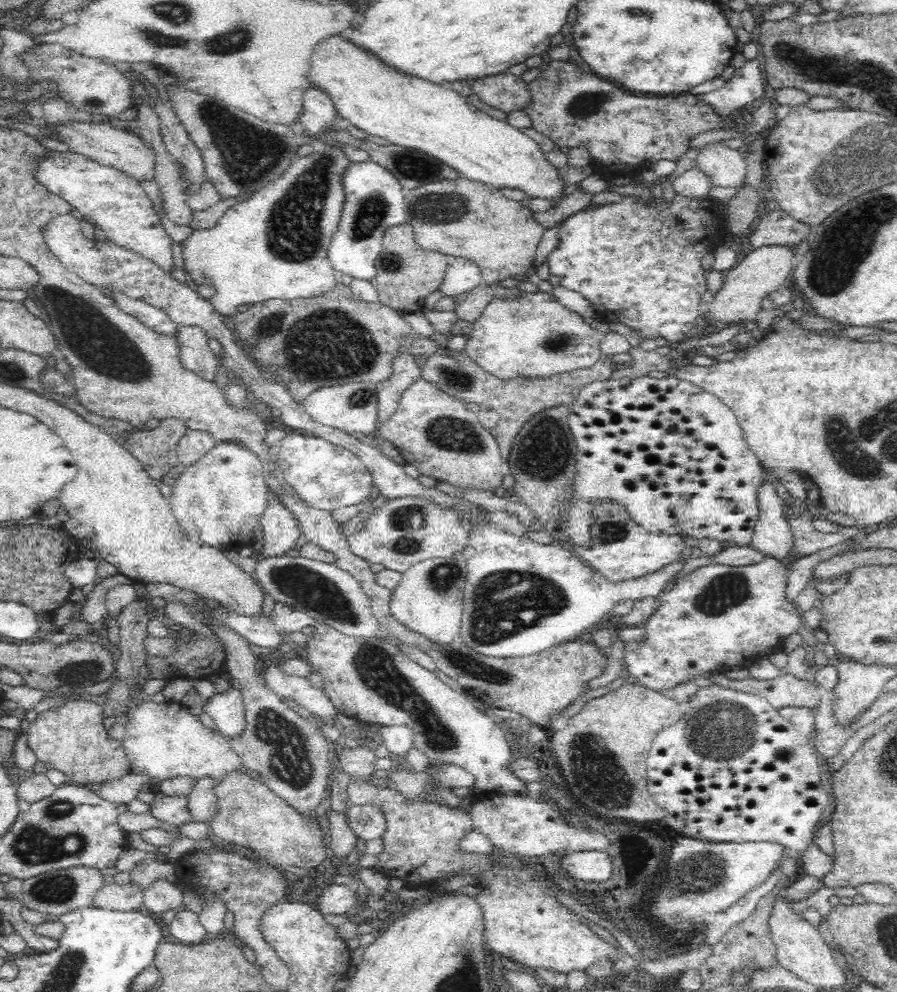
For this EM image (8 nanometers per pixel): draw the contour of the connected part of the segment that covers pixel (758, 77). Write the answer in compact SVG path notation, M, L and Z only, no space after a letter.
M746 59L742 68L735 70L734 76L725 82L722 88L695 95L695 99L712 108L719 122L724 122L730 114L748 108L751 102L758 100L766 85L762 59Z

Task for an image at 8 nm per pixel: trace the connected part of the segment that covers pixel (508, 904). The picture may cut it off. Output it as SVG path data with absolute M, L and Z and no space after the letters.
M366 723L360 727L362 741L354 748L344 748L339 762L344 771L352 775L347 788L351 804L378 803L386 811L388 830L381 837L384 850L378 855L374 869L390 879L402 880L409 887L424 887L438 879L458 875L476 877L477 898L484 910L484 939L489 952L501 954L512 963L567 973L584 971L598 960L616 962L616 947L598 938L589 926L581 922L578 914L560 903L547 890L551 882L538 869L502 867L495 857L459 850L460 840L473 830L467 810L411 800L397 790L372 784L371 776L376 769L374 745L379 725Z

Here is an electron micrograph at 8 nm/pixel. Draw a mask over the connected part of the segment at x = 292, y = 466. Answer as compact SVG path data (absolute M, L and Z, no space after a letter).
M290 434L282 442L281 447L278 448L278 462L290 486L308 507L315 510L319 509L331 514L334 510L365 502L368 496L376 494L372 473L368 471L364 461L350 449L338 444L332 444L320 436L310 438Z

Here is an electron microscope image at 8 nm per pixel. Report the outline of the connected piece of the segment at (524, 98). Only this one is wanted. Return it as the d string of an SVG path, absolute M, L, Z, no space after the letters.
M509 71L476 78L471 82L471 87L473 94L476 94L484 104L505 113L514 112L514 110L522 111L524 106L532 102L526 80Z

